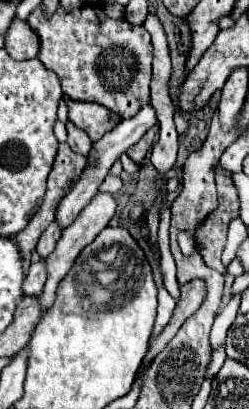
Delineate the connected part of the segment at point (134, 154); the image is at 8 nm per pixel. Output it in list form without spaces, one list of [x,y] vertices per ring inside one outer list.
[[[155,126],[153,130],[149,130],[149,132],[145,134],[145,138],[141,138],[141,142],[137,142],[135,146],[131,146],[131,148],[127,150],[127,156],[129,156],[131,160],[135,160],[135,162],[141,162],[141,160],[147,156],[147,152],[151,150],[153,138],[155,138],[157,132],[159,132],[159,126]]]

